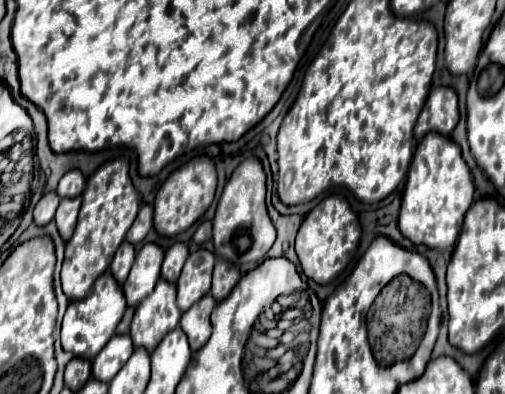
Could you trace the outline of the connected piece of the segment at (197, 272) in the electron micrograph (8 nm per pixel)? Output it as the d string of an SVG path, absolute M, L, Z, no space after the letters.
M198 249L190 253L184 271L178 279L178 307L180 311L186 311L192 303L202 299L210 291L212 281L212 269L214 269L216 257L208 249Z

